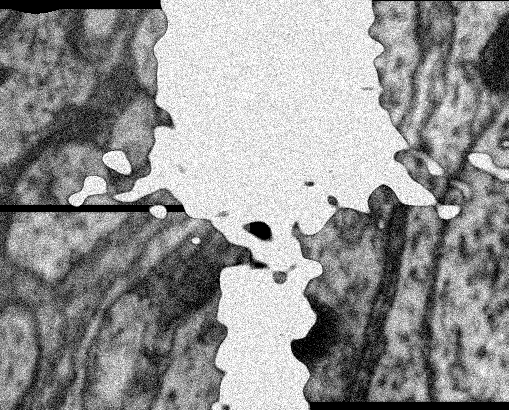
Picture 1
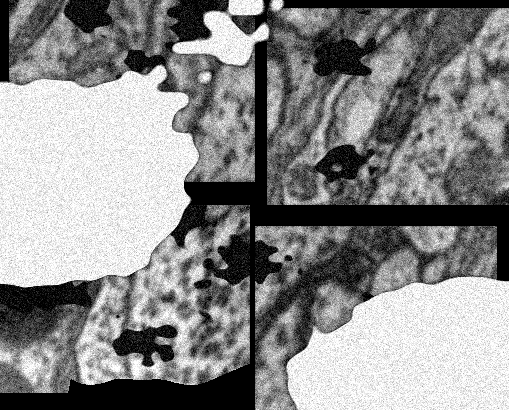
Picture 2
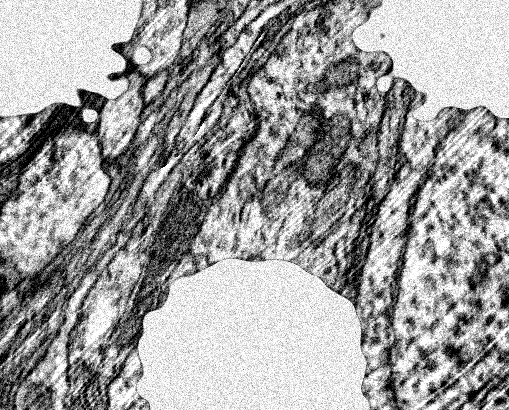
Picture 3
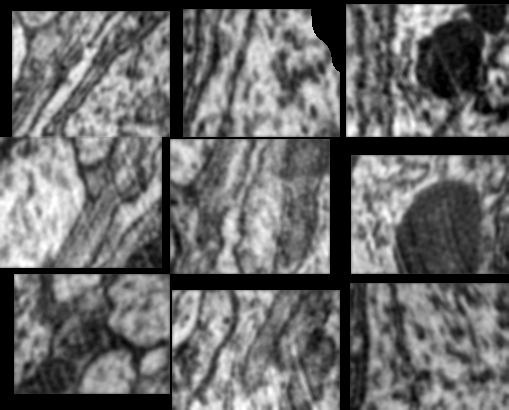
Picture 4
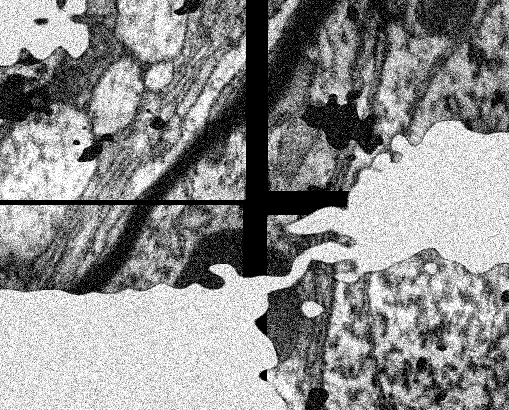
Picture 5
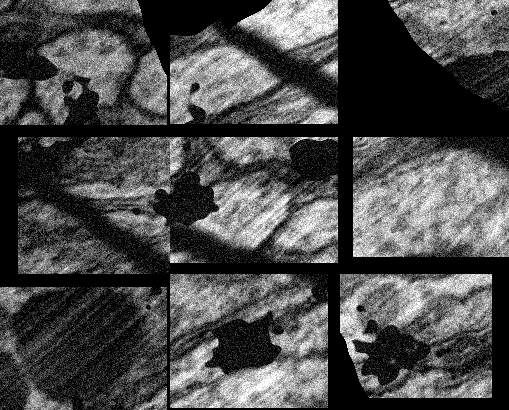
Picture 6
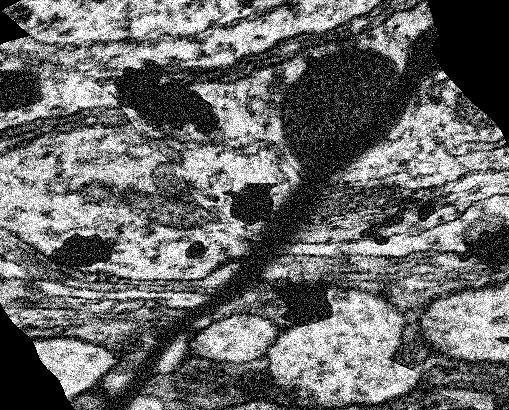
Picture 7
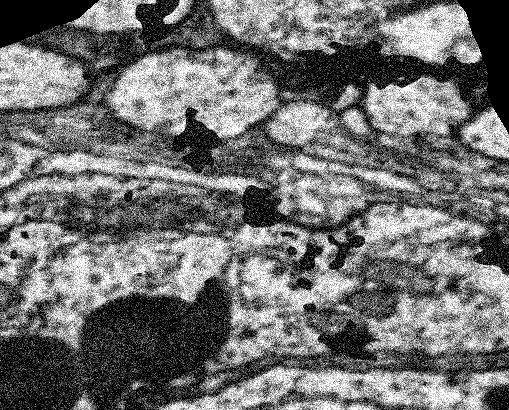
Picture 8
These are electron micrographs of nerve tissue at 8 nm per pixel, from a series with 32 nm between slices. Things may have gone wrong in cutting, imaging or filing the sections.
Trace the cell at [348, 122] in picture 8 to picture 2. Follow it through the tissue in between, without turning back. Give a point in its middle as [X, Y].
[432, 276]

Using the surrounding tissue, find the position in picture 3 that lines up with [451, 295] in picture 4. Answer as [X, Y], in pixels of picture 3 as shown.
[467, 271]

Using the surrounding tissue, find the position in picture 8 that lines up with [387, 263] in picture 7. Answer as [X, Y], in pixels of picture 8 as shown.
[95, 145]

